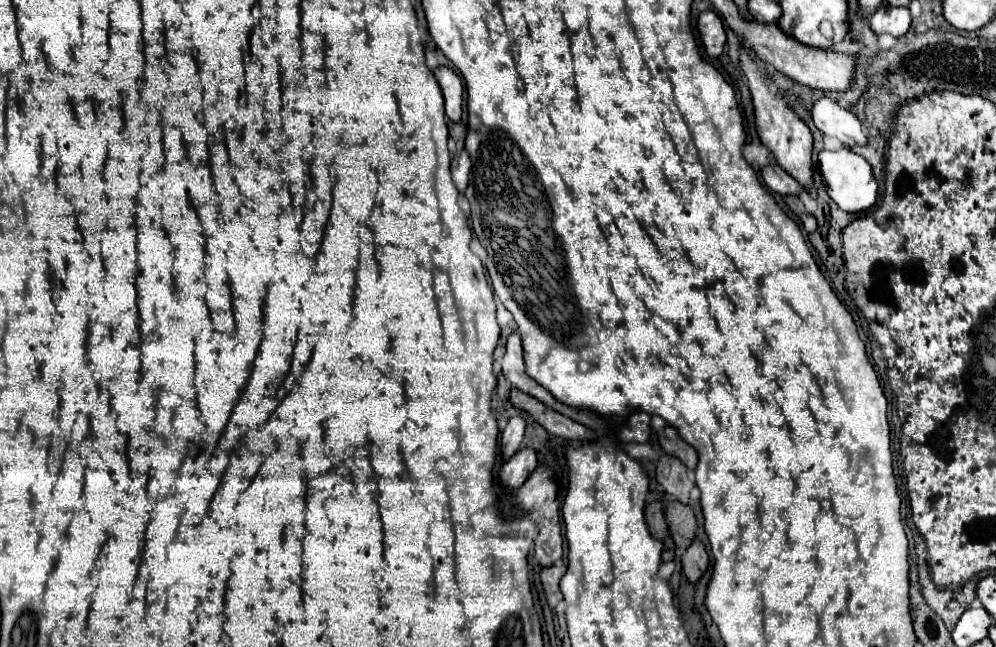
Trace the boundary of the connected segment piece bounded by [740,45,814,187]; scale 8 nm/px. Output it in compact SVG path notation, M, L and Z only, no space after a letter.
M742 45L740 49L740 67L752 91L754 109L756 109L756 125L758 125L758 135L762 143L772 151L776 163L780 163L786 173L796 177L796 181L800 181L804 187L810 187L812 173L814 173L814 165L812 165L814 139L812 139L810 127L796 115L796 111L788 105L784 95L772 85L770 75L764 69L760 69L758 61L752 57L752 49L746 45Z

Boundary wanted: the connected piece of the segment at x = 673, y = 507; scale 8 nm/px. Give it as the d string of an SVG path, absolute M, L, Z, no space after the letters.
M666 503L666 513L670 513L670 515L666 515L666 519L670 525L670 533L674 537L674 543L680 549L686 549L694 541L696 529L698 529L692 509L688 505L680 505L680 503Z

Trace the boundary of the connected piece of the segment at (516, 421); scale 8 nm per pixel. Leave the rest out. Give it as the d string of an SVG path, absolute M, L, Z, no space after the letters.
M512 417L506 425L506 429L502 431L500 435L500 451L502 451L502 457L504 459L510 459L518 449L520 449L520 443L522 443L522 437L524 437L524 419L522 417Z

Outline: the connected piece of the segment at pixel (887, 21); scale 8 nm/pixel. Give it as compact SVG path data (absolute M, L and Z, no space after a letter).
M880 7L870 17L870 27L874 33L890 33L894 37L902 37L912 23L912 15L908 7Z

